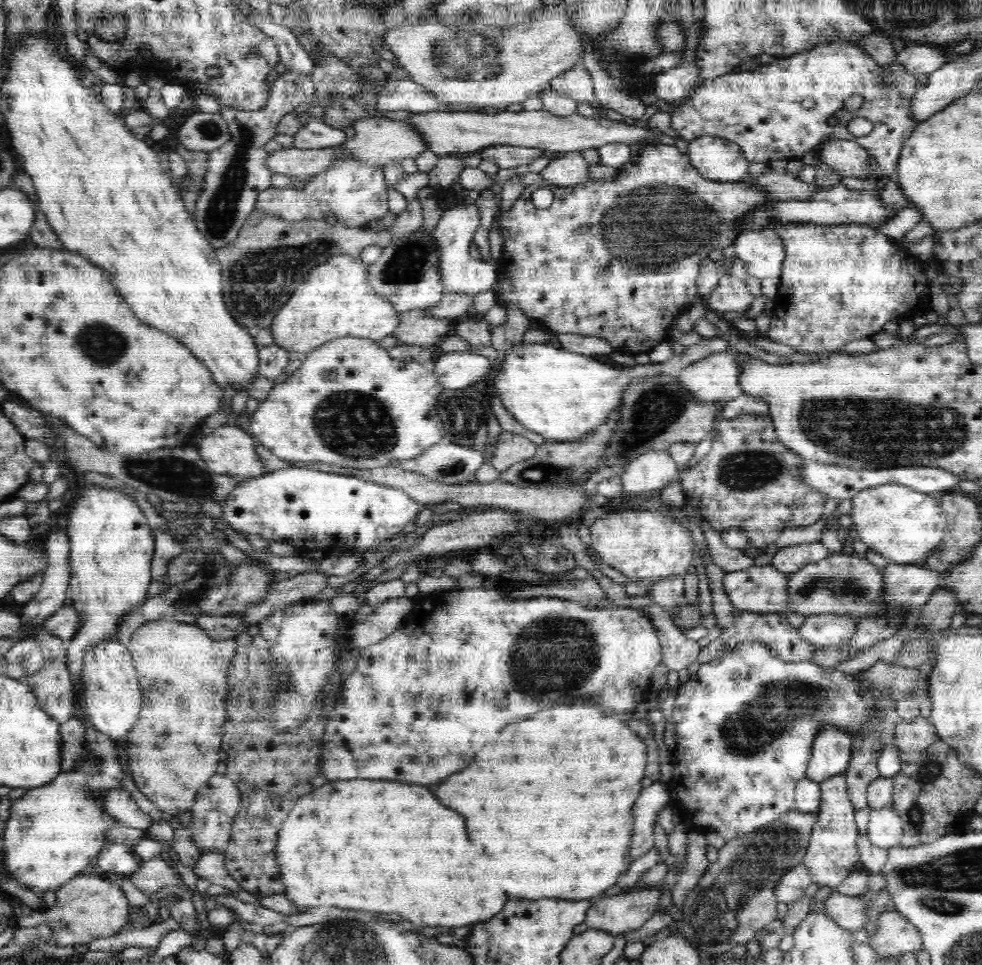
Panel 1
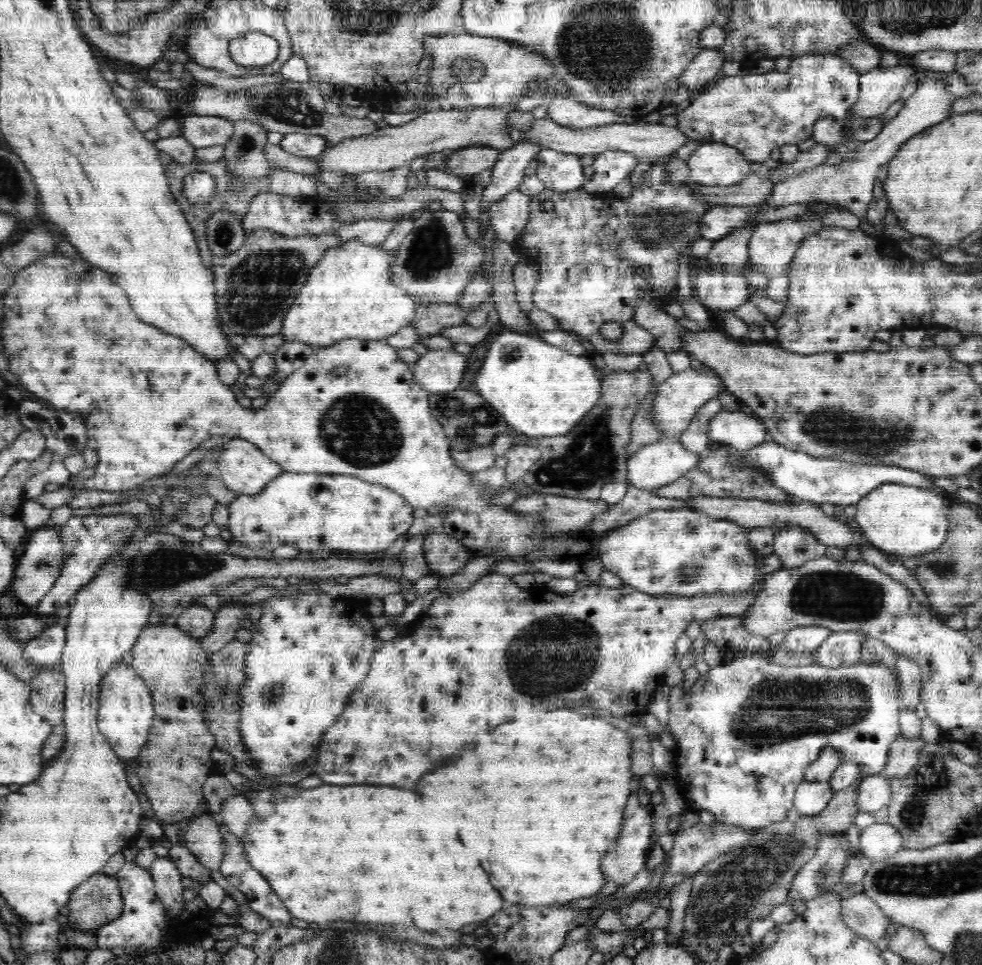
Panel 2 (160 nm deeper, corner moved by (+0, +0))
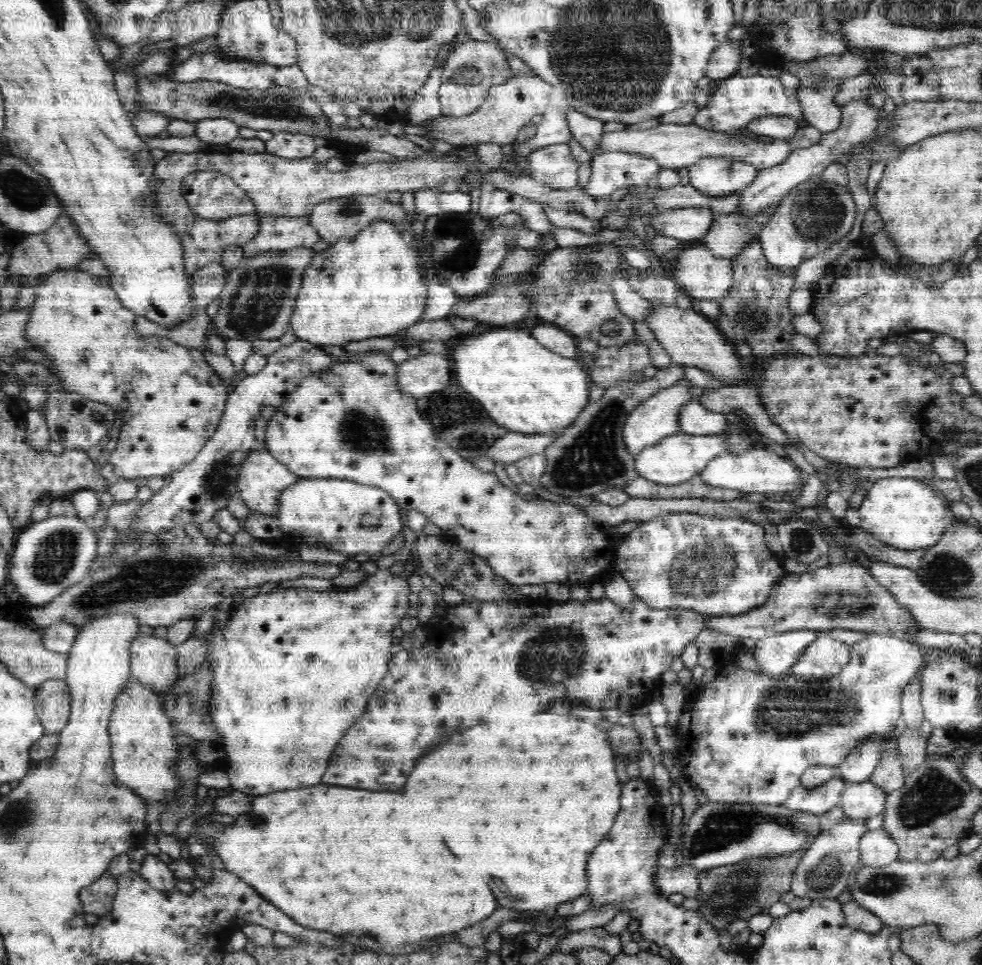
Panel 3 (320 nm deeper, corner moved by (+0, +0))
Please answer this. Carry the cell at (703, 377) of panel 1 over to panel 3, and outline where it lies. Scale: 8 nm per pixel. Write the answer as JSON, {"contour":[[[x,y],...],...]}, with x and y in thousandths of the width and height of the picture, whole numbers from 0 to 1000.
{"contour":[[[700,392],[690,394],[688,398],[680,402],[672,403],[668,408],[659,412],[654,419],[650,420],[636,435],[634,441],[634,457],[640,465],[640,469],[648,473],[654,466],[661,465],[673,454],[681,453],[683,450],[691,448],[691,427],[692,424],[705,413],[705,407],[701,405],[701,398],[704,398]]]}

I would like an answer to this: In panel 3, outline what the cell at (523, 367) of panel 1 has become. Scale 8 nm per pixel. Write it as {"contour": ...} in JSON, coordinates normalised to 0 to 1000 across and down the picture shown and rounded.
{"contour":[[[499,339],[497,344],[468,352],[460,363],[459,375],[462,375],[466,399],[493,421],[507,441],[515,441],[519,448],[554,450],[570,447],[570,444],[580,441],[589,428],[601,419],[599,405],[603,398],[594,374],[590,370],[574,371],[558,363],[540,345],[532,342],[503,342]]]}

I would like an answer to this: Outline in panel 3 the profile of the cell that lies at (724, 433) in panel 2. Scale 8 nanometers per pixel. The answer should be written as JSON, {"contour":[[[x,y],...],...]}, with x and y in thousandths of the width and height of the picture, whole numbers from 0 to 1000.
{"contour":[[[711,416],[700,417],[691,427],[691,448],[702,451],[732,451],[740,444],[743,429],[725,426]]]}

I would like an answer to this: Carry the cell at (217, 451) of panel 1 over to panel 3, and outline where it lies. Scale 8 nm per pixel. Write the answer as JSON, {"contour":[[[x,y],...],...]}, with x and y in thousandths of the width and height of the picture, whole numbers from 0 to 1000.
{"contour":[[[264,466],[254,472],[244,483],[240,503],[242,512],[256,530],[269,535],[281,535],[285,512],[293,504],[301,502],[304,495],[277,470]]]}

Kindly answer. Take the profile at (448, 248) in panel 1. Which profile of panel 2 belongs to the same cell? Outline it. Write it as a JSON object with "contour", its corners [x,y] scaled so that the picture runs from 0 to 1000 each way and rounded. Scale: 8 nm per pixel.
{"contour":[[[527,147],[511,156],[511,162],[500,175],[501,188],[493,195],[490,219],[497,218],[515,201],[527,198],[536,184],[536,174],[545,166],[552,153],[548,149]]]}

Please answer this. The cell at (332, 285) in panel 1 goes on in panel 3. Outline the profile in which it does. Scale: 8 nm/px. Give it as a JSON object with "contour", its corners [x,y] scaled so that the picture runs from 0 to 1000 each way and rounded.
{"contour":[[[381,229],[360,248],[344,248],[342,253],[322,262],[309,284],[295,333],[301,350],[323,358],[349,359],[360,352],[408,345],[431,330],[435,312],[435,285],[431,263],[426,263],[414,240],[406,240],[397,229]]]}

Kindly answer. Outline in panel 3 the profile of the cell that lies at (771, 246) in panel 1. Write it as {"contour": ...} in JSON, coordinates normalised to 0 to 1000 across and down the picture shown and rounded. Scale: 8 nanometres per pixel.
{"contour":[[[832,184],[817,189],[811,195],[803,197],[802,203],[793,209],[790,220],[775,234],[773,249],[778,265],[784,274],[794,278],[796,284],[810,285],[811,279],[817,272],[829,267],[831,263],[837,263],[846,257],[857,247],[864,245],[870,232],[872,232],[872,209],[864,195],[851,191],[851,189],[839,189]]]}

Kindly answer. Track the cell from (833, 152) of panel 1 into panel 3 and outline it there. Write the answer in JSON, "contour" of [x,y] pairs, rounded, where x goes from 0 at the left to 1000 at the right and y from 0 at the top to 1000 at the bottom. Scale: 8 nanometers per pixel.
{"contour":[[[819,88],[813,92],[812,103],[821,125],[839,139],[851,135],[856,127],[856,111],[835,92]]]}

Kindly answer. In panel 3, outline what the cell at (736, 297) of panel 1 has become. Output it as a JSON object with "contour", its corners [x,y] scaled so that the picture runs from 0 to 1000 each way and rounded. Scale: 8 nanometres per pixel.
{"contour":[[[715,251],[701,252],[697,255],[697,261],[686,267],[684,274],[678,276],[681,279],[681,287],[687,292],[691,292],[691,296],[697,303],[707,311],[731,311],[734,310],[745,296],[746,280],[744,268],[731,266],[727,264]]]}

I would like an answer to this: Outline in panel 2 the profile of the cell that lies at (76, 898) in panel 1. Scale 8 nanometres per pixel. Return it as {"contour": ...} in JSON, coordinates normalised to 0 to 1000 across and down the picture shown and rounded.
{"contour":[[[106,905],[92,908],[88,914],[73,923],[68,936],[71,956],[78,967],[97,968],[125,946],[125,931],[121,914],[116,908]]]}

